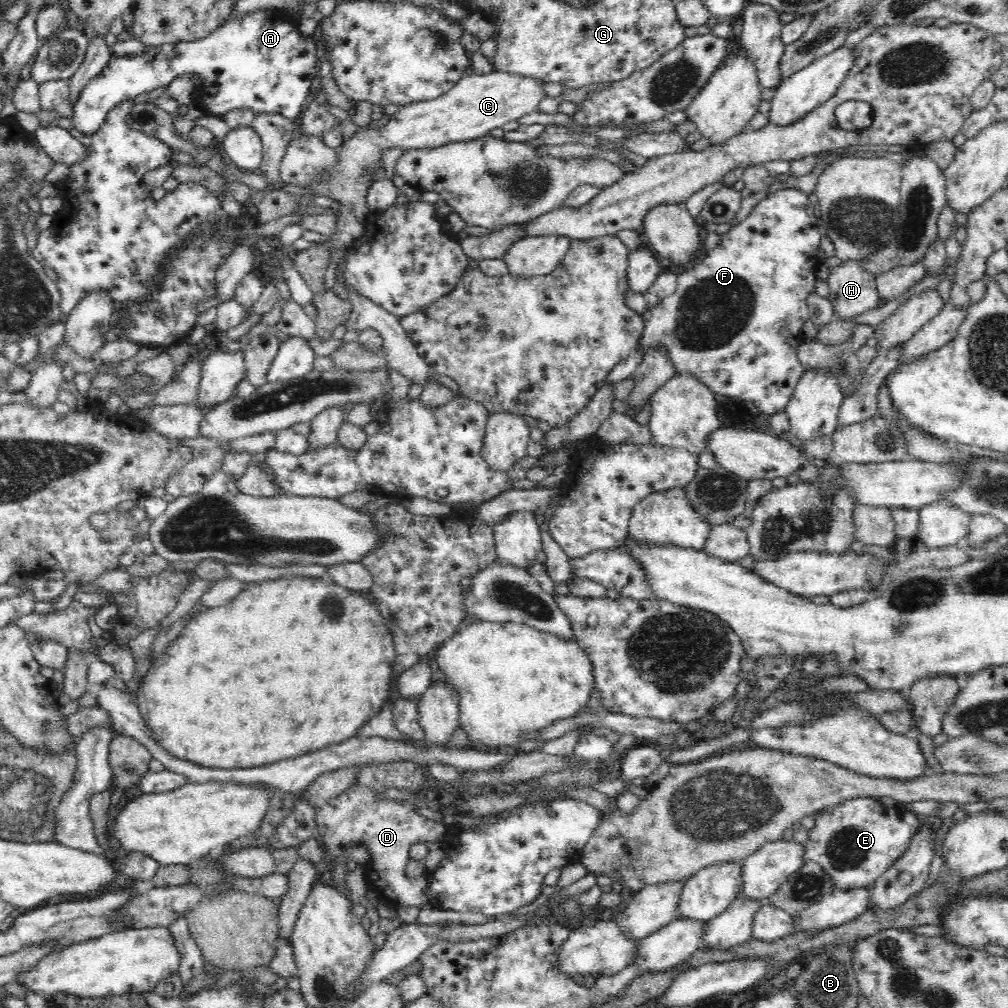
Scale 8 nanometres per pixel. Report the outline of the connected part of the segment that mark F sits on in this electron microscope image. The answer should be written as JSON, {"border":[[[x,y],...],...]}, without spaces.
{"border":[[[786,188],[777,190],[759,201],[746,220],[742,220],[740,224],[736,224],[728,232],[721,235],[720,242],[717,242],[716,246],[707,251],[707,255],[700,264],[694,265],[691,269],[678,274],[676,290],[671,295],[664,297],[657,305],[652,306],[648,310],[645,327],[640,340],[637,342],[638,348],[636,348],[637,351],[641,352],[642,358],[652,348],[663,350],[667,354],[669,364],[672,365],[675,374],[693,376],[695,380],[706,386],[716,396],[741,398],[751,402],[763,414],[772,415],[785,411],[796,385],[803,374],[806,373],[806,369],[802,365],[796,350],[798,350],[799,344],[805,341],[805,337],[802,334],[802,326],[804,326],[811,313],[807,298],[810,293],[815,292],[814,284],[817,279],[816,266],[818,262],[816,254],[820,246],[820,240],[822,240],[822,235],[818,231],[818,227],[821,224],[818,213],[815,200],[801,189]]]}

